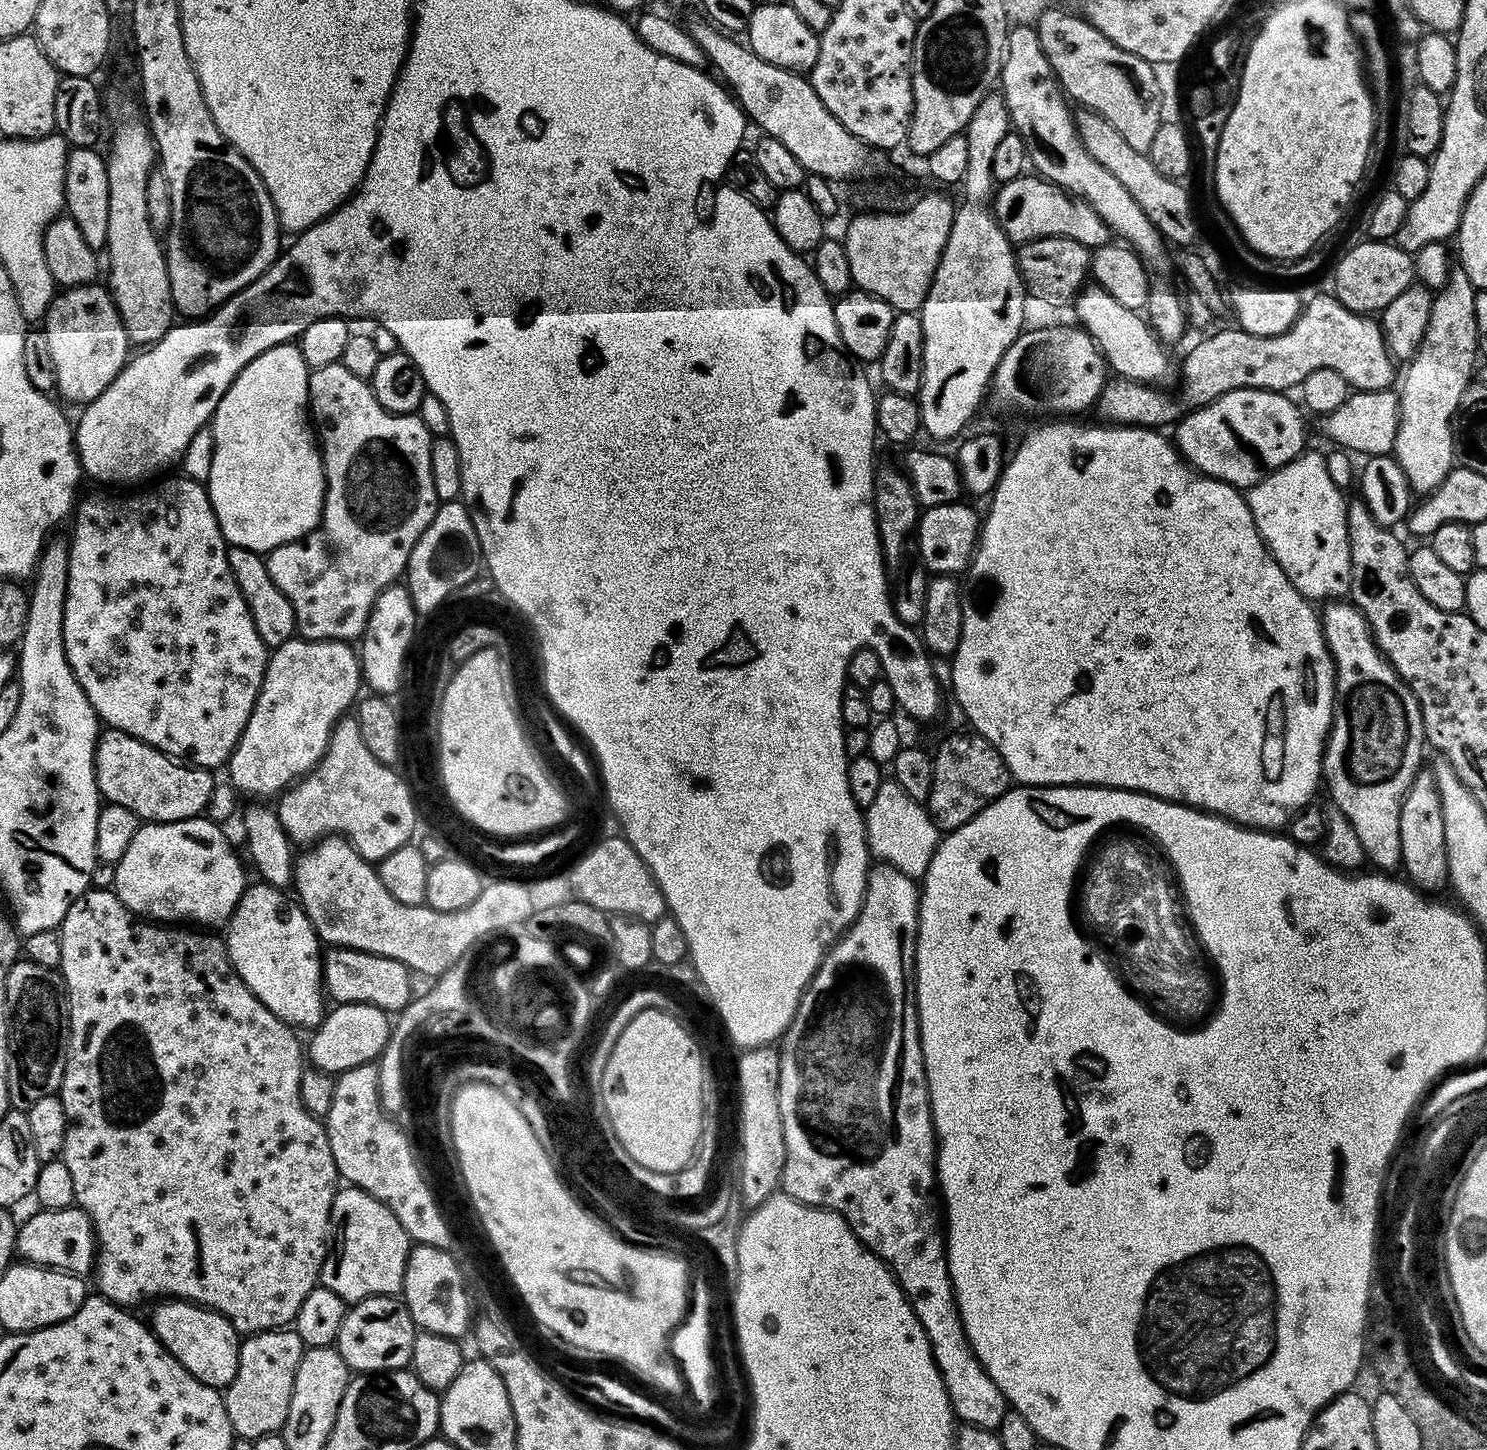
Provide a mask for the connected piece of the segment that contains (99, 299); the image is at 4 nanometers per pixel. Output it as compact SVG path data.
M100 282L63 289L49 303L42 331L50 341L50 352L54 354L58 392L68 400L77 400L80 406L105 392L130 359L130 341L124 323L111 291Z

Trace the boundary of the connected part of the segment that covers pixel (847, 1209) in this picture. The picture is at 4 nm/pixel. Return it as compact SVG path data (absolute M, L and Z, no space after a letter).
M873 863L868 870L868 881L864 891L864 901L856 921L844 931L843 936L824 953L818 970L812 975L812 981L804 987L802 998L796 1007L790 1026L784 1031L778 1041L780 1053L780 1117L786 1142L786 1162L784 1163L784 1178L782 1192L793 1200L808 1204L812 1208L827 1208L829 1212L838 1215L852 1227L852 1232L866 1245L869 1250L886 1265L896 1281L900 1284L908 1304L914 1310L918 1322L922 1322L922 1330L926 1330L926 1338L930 1342L930 1350L934 1354L934 1362L938 1366L938 1374L942 1374L942 1386L946 1386L946 1394L950 1398L952 1415L961 1425L970 1428L985 1428L991 1432L1002 1422L1002 1414L1009 1410L1007 1398L994 1386L990 1374L978 1362L978 1354L970 1346L966 1338L966 1330L962 1326L960 1311L956 1305L956 1295L952 1289L952 1279L948 1269L948 1253L946 1251L946 1232L942 1227L942 1212L938 1207L938 1192L936 1179L936 1128L932 1125L932 1108L928 1104L928 1079L924 1077L924 1055L920 1049L920 1024L916 1021L916 994L914 991L914 969L916 966L916 933L920 930L920 893L917 881L912 880L902 870L894 870L889 864Z

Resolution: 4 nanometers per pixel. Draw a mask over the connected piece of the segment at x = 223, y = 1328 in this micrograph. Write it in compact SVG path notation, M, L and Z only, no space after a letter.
M165 1299L157 1303L152 1312L150 1327L160 1339L160 1345L167 1350L194 1378L212 1388L225 1389L238 1370L241 1333L236 1331L221 1312L194 1304L191 1300Z

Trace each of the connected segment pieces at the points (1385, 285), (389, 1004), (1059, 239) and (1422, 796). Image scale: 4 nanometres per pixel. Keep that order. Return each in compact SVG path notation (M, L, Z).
M1365 239L1364 244L1356 244L1336 264L1332 272L1334 295L1346 310L1365 314L1383 312L1402 290L1406 290L1416 280L1413 253L1402 250L1395 242Z
M333 947L323 957L324 987L333 1001L341 1004L373 1004L389 1014L399 1014L414 995L413 973L394 958L375 956L369 952L356 952L352 948Z
M1047 236L1037 240L1028 240L1025 244L1019 245L1015 249L1016 265L1020 271L1020 276L1024 280L1024 286L1029 297L1041 300L1044 304L1053 304L1060 308L1063 304L1071 305L1076 297L1080 295L1090 276L1092 266L1092 252L1082 242L1074 242L1074 238L1065 236Z
M1421 770L1416 773L1414 782L1402 802L1398 830L1402 838L1400 862L1403 875L1421 892L1436 894L1443 884L1445 887L1449 883L1449 879L1446 828L1442 822L1442 798L1438 794L1438 786L1431 771Z

